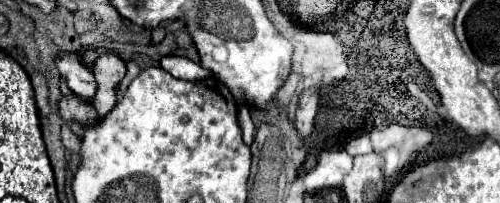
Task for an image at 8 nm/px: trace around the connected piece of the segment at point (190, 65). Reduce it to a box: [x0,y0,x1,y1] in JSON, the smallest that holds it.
[161,55,211,81]

